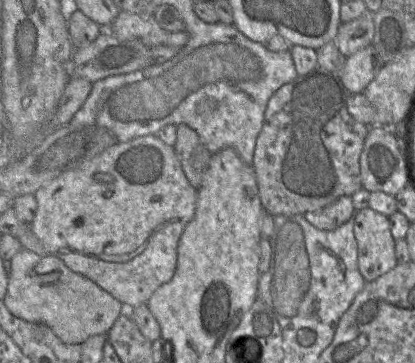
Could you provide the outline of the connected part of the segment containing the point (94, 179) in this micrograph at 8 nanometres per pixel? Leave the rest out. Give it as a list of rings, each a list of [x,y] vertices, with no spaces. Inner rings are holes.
[[[156,135],[117,142],[79,167],[62,173],[34,195],[37,212],[30,228],[47,253],[94,282],[126,309],[146,304],[160,286],[172,279],[178,242],[195,215],[197,201],[197,190],[186,178],[174,148]]]

